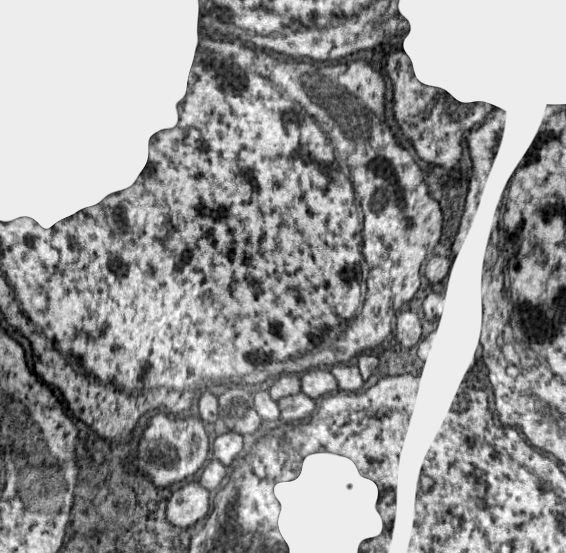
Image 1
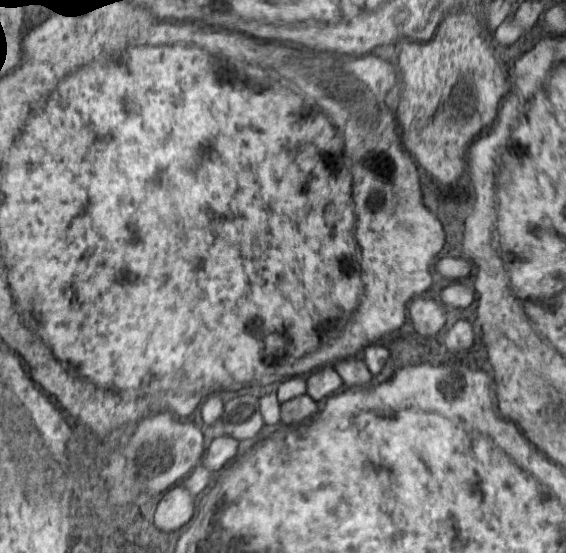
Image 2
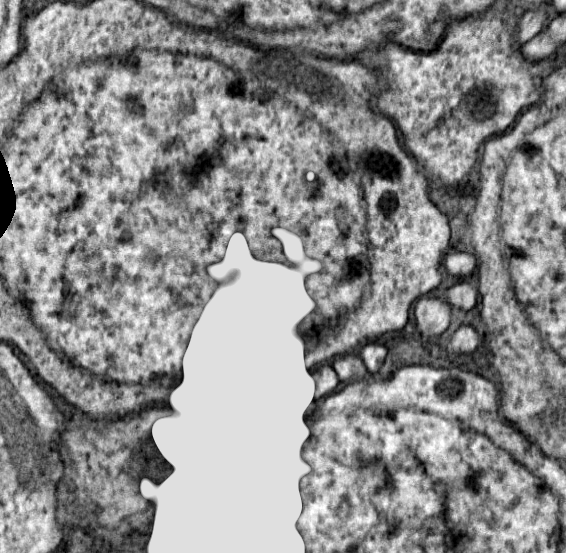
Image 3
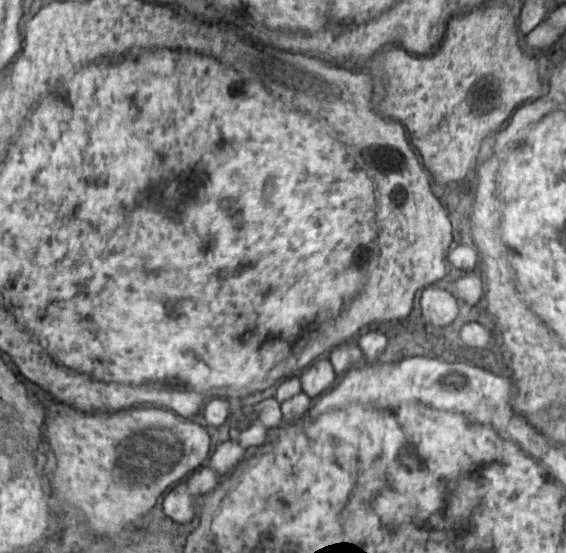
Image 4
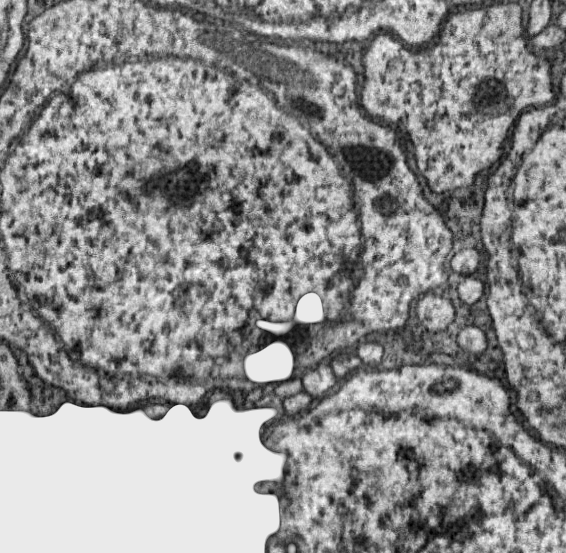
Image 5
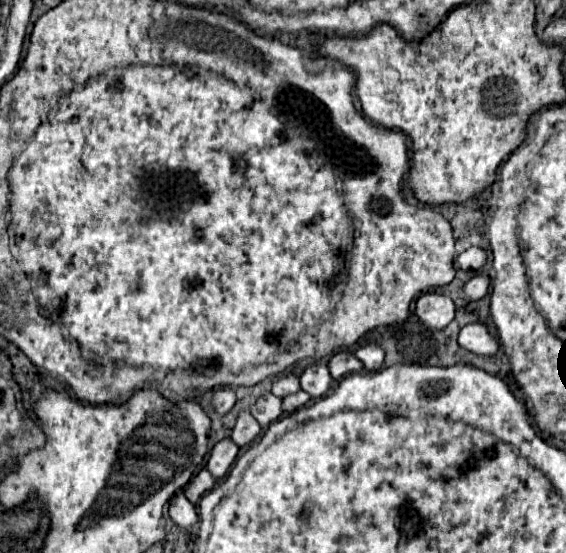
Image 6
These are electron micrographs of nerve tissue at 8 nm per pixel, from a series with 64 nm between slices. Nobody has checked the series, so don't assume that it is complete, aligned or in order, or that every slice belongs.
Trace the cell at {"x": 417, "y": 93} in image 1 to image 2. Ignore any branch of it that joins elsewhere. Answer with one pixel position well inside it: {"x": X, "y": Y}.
{"x": 442, "y": 93}

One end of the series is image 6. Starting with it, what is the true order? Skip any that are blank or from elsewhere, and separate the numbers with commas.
6, 5, 4, 3, 2, 1

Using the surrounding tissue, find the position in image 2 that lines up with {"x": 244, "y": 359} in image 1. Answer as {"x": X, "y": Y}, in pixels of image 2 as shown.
{"x": 259, "y": 364}

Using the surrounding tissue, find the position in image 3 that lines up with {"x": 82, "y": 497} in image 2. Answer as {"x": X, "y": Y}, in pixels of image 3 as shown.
{"x": 81, "y": 485}

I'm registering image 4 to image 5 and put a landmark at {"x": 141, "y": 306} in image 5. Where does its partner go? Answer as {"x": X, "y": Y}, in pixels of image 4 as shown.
{"x": 131, "y": 315}

